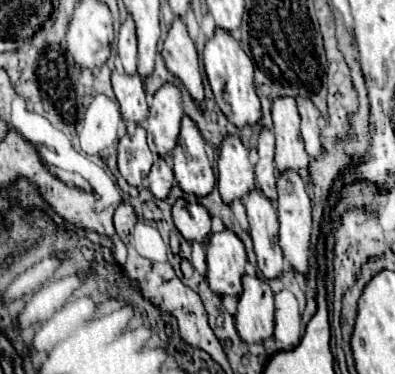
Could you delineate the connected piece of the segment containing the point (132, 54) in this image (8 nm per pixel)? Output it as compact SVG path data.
M126 19L124 25L120 27L118 55L120 55L120 61L122 61L124 73L134 75L136 73L136 63L138 63L138 53L136 53L136 31L132 27L132 19Z

